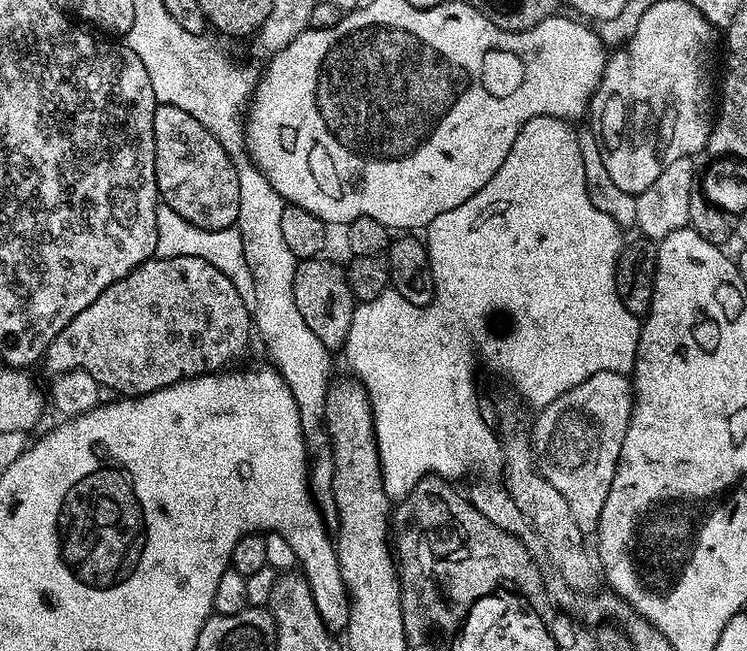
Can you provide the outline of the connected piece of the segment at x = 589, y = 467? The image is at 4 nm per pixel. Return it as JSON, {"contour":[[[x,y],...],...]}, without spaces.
{"contour":[[[599,372],[543,405],[531,421],[534,467],[562,494],[582,533],[595,533],[606,494],[610,494],[633,399],[632,382],[625,373]]]}

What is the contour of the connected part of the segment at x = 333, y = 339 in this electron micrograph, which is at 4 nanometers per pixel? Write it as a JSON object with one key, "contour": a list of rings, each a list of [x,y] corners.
{"contour":[[[313,258],[297,263],[294,274],[294,302],[298,306],[298,314],[314,330],[318,342],[322,342],[329,350],[343,349],[346,338],[352,329],[352,315],[357,306],[357,299],[353,296],[348,285],[348,274],[332,260]]]}

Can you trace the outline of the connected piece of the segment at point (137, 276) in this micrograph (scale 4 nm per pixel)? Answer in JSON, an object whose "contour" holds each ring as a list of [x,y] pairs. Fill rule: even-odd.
{"contour":[[[183,256],[182,258],[153,258],[134,269],[130,274],[126,274],[118,282],[114,282],[106,290],[102,290],[102,294],[98,294],[98,298],[94,298],[94,302],[90,302],[90,306],[86,306],[86,310],[82,310],[82,314],[78,314],[64,329],[54,338],[54,342],[50,342],[48,351],[42,357],[42,364],[49,368],[49,373],[73,372],[74,370],[82,370],[86,374],[90,374],[90,378],[94,378],[105,389],[111,390],[113,393],[119,394],[121,397],[145,396],[151,392],[162,390],[166,386],[178,383],[179,380],[189,380],[195,376],[203,376],[205,373],[219,372],[227,369],[244,351],[248,348],[248,339],[254,336],[254,316],[250,311],[250,305],[242,302],[242,294],[238,294],[238,290],[234,290],[234,282],[230,282],[230,278],[226,278],[226,274],[222,274],[222,270],[218,270],[218,266],[214,266],[210,262],[206,262],[202,258],[190,258]]]}

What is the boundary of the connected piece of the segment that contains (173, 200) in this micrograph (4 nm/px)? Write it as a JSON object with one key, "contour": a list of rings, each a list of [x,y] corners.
{"contour":[[[157,104],[154,110],[156,191],[176,214],[199,228],[231,228],[238,218],[238,170],[222,150],[222,142],[178,106]]]}

